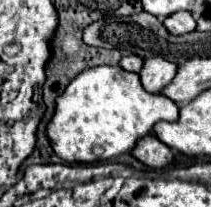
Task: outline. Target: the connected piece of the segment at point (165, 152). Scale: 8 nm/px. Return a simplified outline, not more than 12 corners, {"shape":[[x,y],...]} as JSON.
{"shape":[[148,134],[132,154],[150,168],[164,168],[174,160],[172,150]]}

